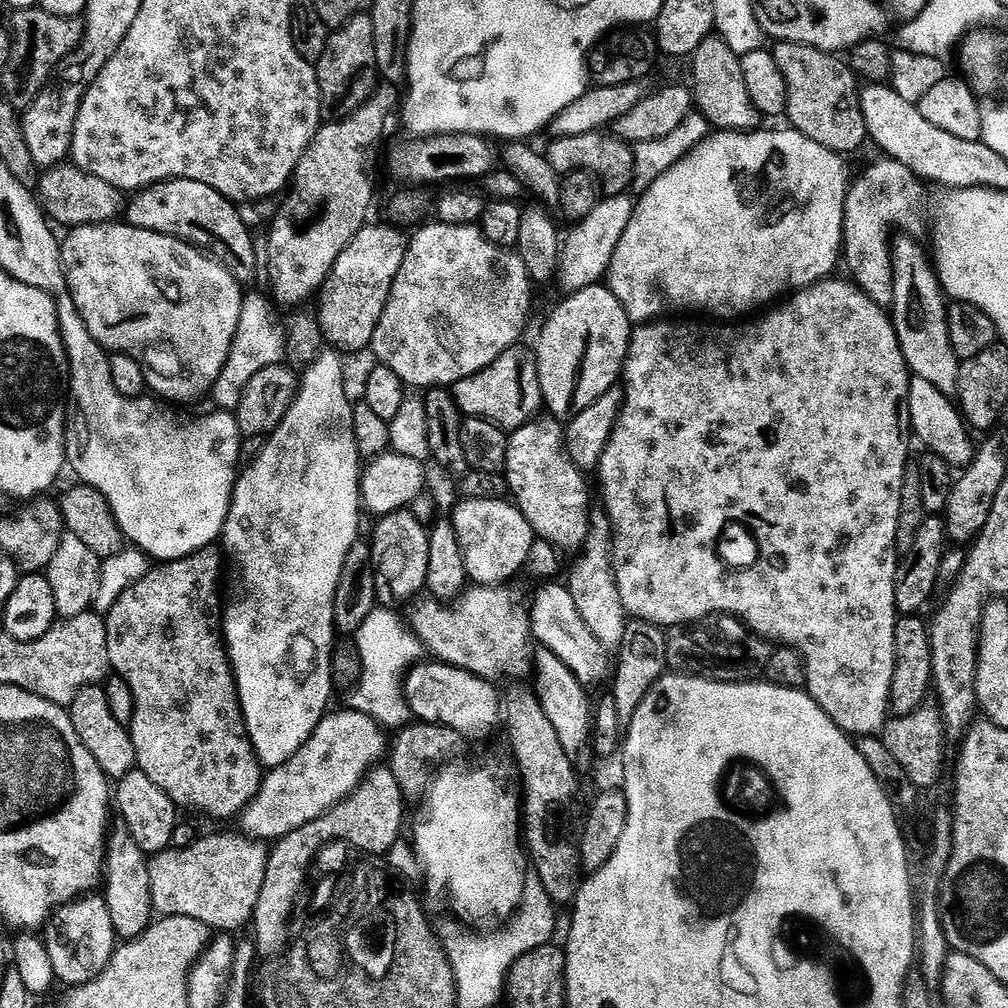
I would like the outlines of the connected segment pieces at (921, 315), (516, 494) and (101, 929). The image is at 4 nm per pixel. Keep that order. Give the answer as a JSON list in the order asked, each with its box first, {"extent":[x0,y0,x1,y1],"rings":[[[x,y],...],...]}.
[{"extent":[890,237,962,397],"rings":[[[899,237],[893,243],[892,285],[894,298],[890,305],[890,315],[898,334],[898,342],[902,346],[902,354],[908,363],[908,371],[918,378],[926,378],[942,394],[955,397],[962,361],[954,354],[954,346],[950,346],[950,304],[944,295],[944,287],[940,284],[933,261],[910,238]]]},{"extent":[502,415,590,550],"rings":[[[541,415],[509,435],[502,474],[508,480],[511,499],[532,523],[533,533],[539,539],[550,542],[557,550],[583,548],[590,519],[588,484],[584,481],[585,473],[571,458],[565,425],[557,417]]]},{"extent":[42,894,118,986],"rings":[[[85,894],[57,908],[43,929],[42,939],[49,951],[55,979],[67,986],[85,984],[98,978],[118,947],[112,911],[108,908],[107,899],[100,894]]]}]

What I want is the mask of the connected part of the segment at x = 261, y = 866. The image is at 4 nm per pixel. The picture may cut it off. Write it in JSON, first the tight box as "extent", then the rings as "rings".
{"extent":[148,832,270,933],"rings":[[[220,832],[217,836],[201,835],[185,848],[168,848],[157,852],[148,861],[150,870],[150,894],[152,907],[160,916],[185,916],[202,922],[217,933],[239,933],[239,928],[248,928],[258,906],[258,894],[266,878],[266,862],[270,851],[267,843],[253,840],[251,836],[236,832]]]}

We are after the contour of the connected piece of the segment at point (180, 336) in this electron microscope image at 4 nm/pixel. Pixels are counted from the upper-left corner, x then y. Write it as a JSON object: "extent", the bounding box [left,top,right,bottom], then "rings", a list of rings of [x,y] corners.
{"extent":[60,222,245,400],"rings":[[[113,222],[111,224],[81,224],[73,227],[69,232],[72,233],[68,237],[63,237],[60,257],[68,279],[68,289],[74,294],[74,302],[90,334],[94,334],[96,341],[109,353],[121,352],[132,356],[139,364],[144,365],[146,382],[157,397],[169,396],[172,400],[188,400],[191,396],[207,397],[212,391],[214,382],[218,382],[218,374],[222,374],[222,366],[226,366],[226,358],[230,354],[234,334],[238,330],[238,318],[242,314],[242,302],[245,298],[241,284],[224,269],[224,265],[219,260],[201,252],[192,244],[182,242],[178,238],[170,238],[166,234],[158,234],[154,230],[135,228],[127,222]]]}

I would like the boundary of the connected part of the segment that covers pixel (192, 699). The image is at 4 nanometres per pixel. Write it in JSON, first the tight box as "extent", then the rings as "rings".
{"extent":[106,546,266,820],"rings":[[[209,546],[181,560],[169,560],[153,567],[125,592],[106,612],[108,663],[115,675],[130,686],[136,703],[136,717],[130,731],[136,763],[181,809],[197,808],[220,820],[239,817],[255,798],[266,775],[250,742],[246,722],[228,661],[222,631],[222,588],[220,592],[219,547]]]}

